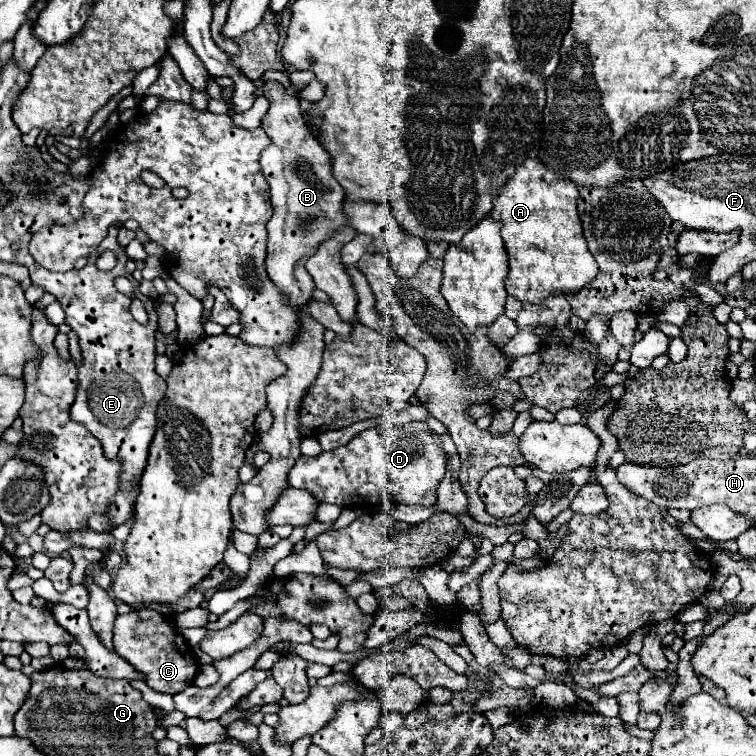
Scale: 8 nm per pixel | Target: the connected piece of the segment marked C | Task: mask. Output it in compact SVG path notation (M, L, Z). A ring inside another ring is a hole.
M132 610L128 614L120 614L114 622L114 648L116 654L132 664L144 676L144 682L156 692L182 692L194 682L200 668L182 634L178 634L170 626L168 618L156 610Z

